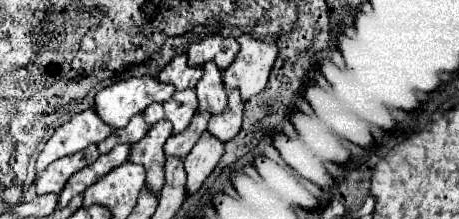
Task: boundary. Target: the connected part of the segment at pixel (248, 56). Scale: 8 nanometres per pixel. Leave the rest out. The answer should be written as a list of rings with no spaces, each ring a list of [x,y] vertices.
[[[249,34],[237,38],[241,50],[233,64],[223,72],[223,84],[227,90],[239,90],[241,100],[247,102],[259,94],[269,78],[273,62],[277,58],[277,46],[255,40]]]

